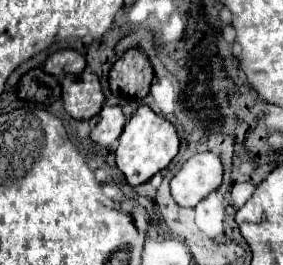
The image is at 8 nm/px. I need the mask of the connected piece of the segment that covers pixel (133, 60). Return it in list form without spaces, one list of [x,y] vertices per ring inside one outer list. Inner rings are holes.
[[[140,49],[126,51],[108,73],[112,91],[120,91],[122,95],[130,95],[136,99],[144,99],[148,95],[152,79],[152,65]]]

